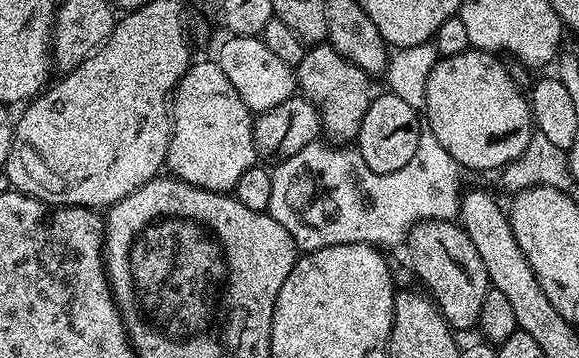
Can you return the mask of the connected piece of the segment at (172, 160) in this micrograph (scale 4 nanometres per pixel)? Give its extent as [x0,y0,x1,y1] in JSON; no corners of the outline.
[165,59,259,193]

